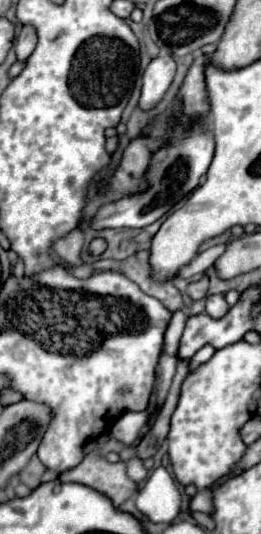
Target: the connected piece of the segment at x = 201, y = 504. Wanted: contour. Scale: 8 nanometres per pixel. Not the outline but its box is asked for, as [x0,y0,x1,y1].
[190,489,214,515]

